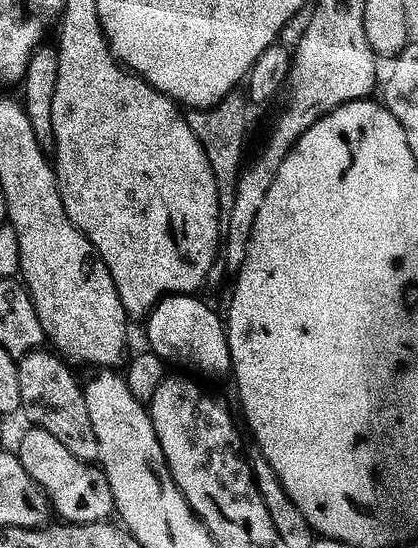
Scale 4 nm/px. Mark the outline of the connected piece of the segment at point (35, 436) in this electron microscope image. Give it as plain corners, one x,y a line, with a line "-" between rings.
38,429
24,430
17,456
25,472
37,487
44,492
56,516
71,525
105,523
115,515
113,489
98,466
83,463
69,453
52,434

